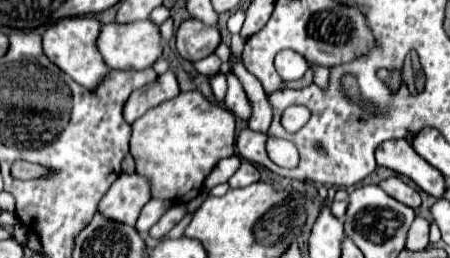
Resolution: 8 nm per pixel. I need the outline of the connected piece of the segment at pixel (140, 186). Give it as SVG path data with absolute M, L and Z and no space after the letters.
M121 173L119 179L109 187L105 197L99 201L99 209L113 221L135 225L147 201L151 201L149 179L139 173Z

